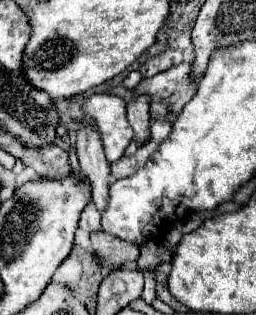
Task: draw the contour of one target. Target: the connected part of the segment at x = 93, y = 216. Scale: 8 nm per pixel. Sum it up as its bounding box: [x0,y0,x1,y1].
[80,201,101,232]

